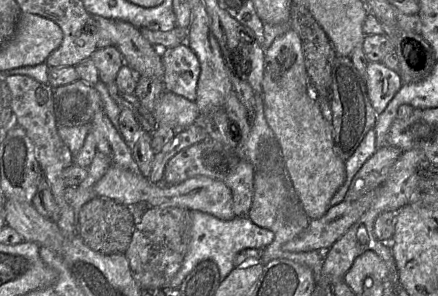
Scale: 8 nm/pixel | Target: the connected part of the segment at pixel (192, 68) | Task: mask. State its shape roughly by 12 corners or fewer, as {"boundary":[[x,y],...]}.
{"boundary":[[186,41],[159,49],[168,92],[195,102],[200,63]]}

